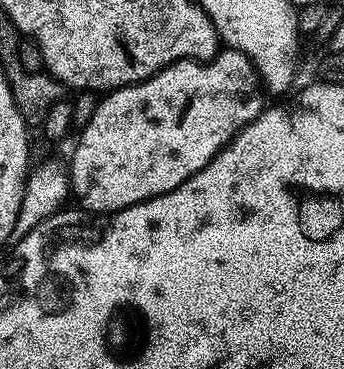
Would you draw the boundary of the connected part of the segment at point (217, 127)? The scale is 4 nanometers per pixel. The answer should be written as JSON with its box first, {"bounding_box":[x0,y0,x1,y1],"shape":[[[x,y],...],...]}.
{"bounding_box":[69,47,265,214],"shape":[[[224,47],[216,52],[210,62],[202,60],[179,60],[176,64],[170,64],[168,68],[162,68],[156,76],[150,76],[142,84],[130,84],[124,88],[114,89],[102,97],[89,122],[78,133],[79,141],[75,144],[75,153],[69,159],[69,175],[71,178],[71,190],[74,199],[79,199],[84,209],[92,214],[110,214],[121,208],[128,208],[134,204],[145,202],[149,198],[157,198],[166,192],[177,190],[193,174],[197,174],[205,165],[216,156],[222,148],[227,147],[236,134],[247,124],[251,124],[259,116],[265,107],[265,88],[261,83],[261,77],[251,64],[251,59],[241,54],[235,48]]]}

